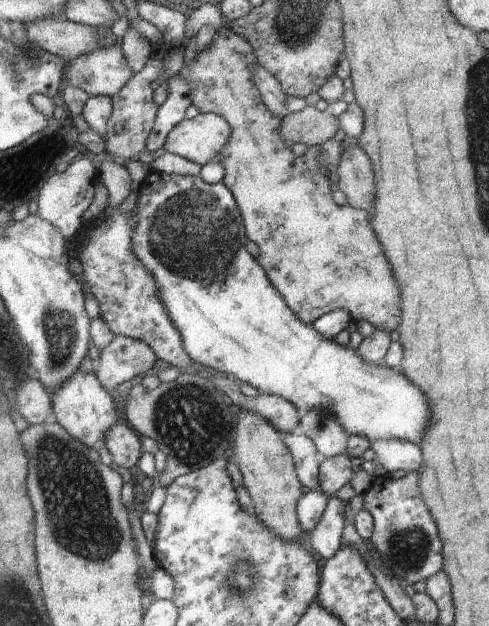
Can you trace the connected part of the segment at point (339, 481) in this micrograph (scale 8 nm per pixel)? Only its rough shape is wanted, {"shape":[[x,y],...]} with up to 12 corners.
{"shape":[[349,456],[323,458],[313,490],[331,497],[352,478]]}

